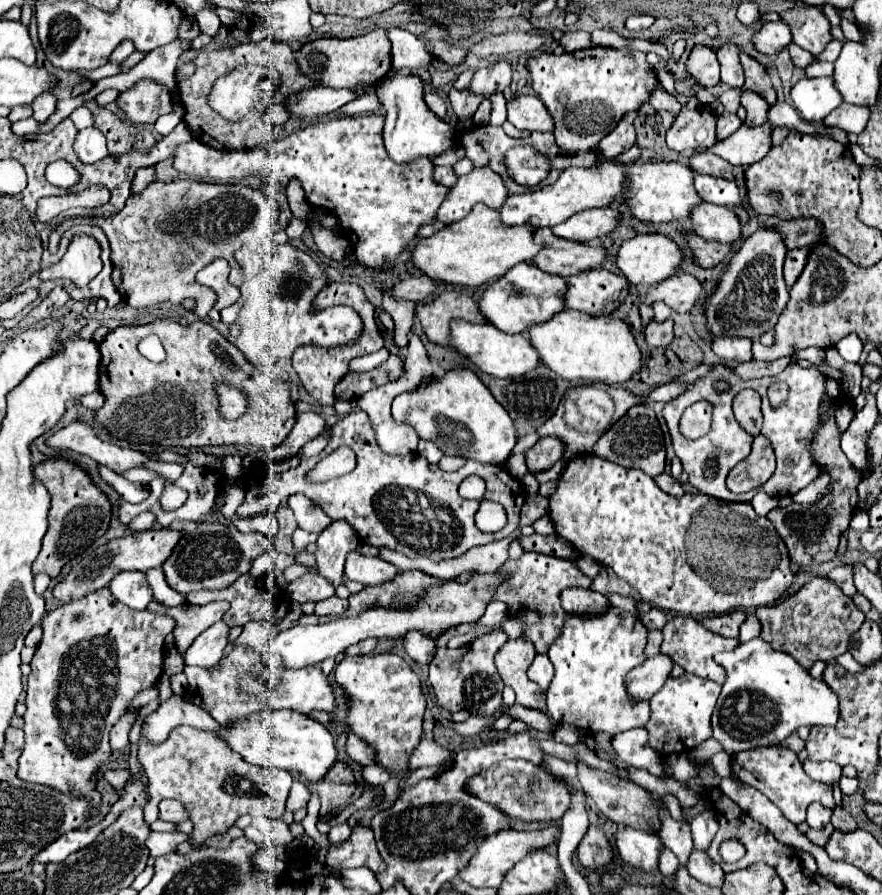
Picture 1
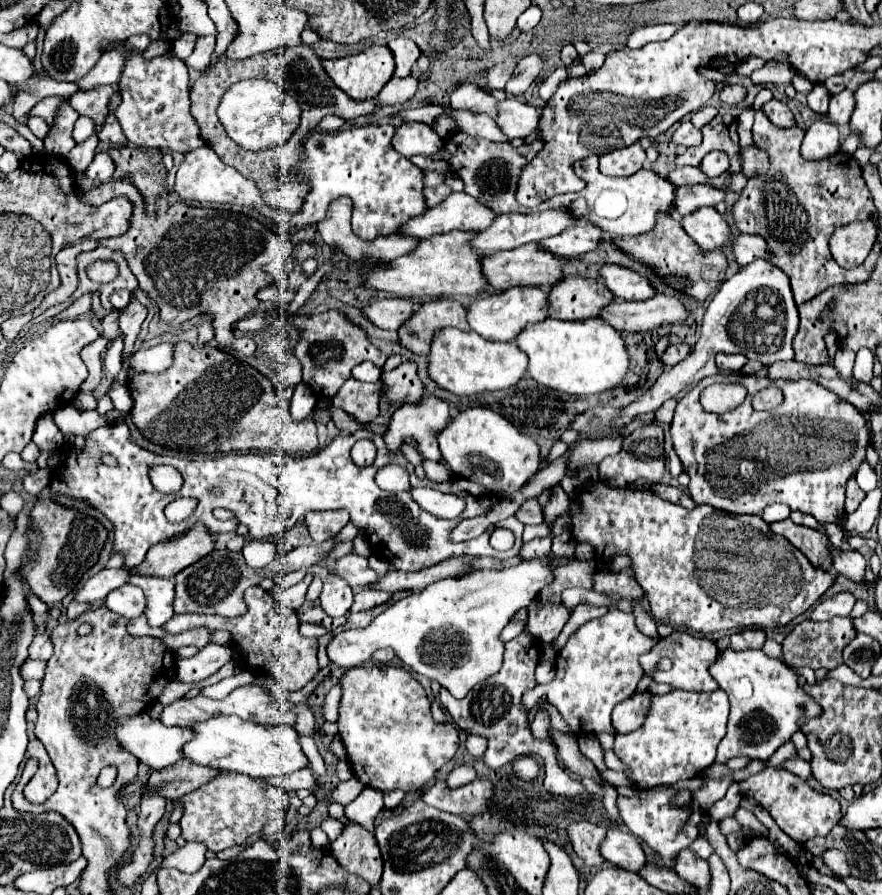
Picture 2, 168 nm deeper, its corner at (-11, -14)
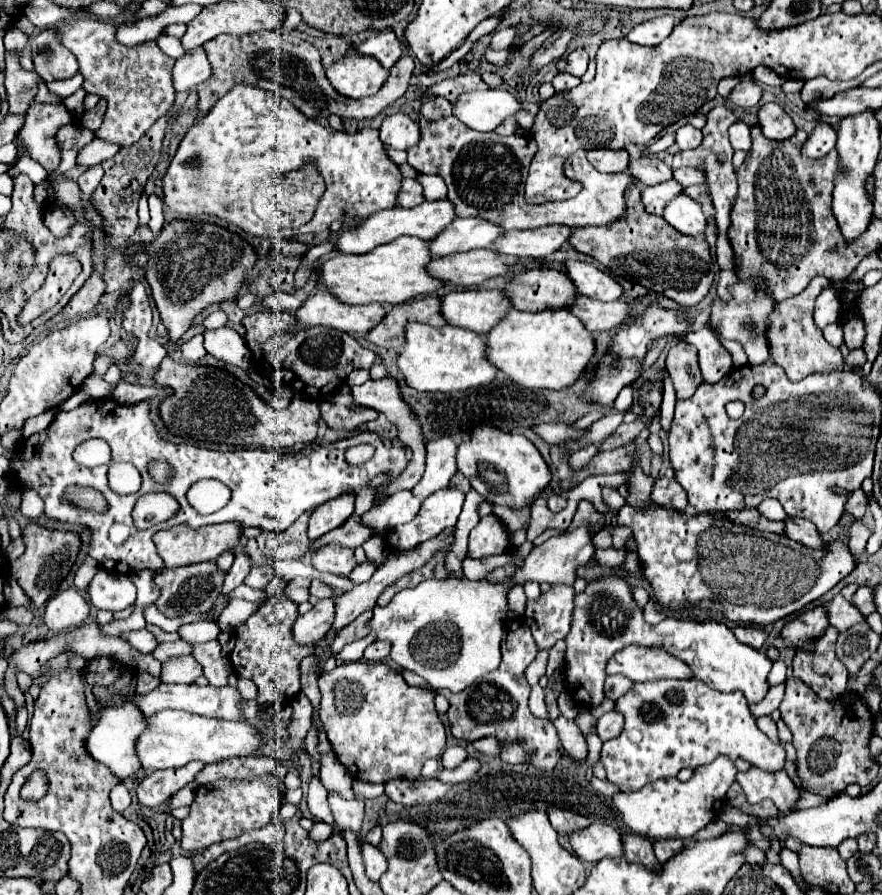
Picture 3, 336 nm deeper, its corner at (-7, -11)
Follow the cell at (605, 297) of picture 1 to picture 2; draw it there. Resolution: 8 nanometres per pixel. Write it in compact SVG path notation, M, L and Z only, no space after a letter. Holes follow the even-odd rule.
M565 276L563 282L555 284L549 292L551 300L551 318L561 318L561 320L589 320L589 318L599 318L601 310L611 304L613 292L603 286L597 280L589 278L575 278L575 276Z

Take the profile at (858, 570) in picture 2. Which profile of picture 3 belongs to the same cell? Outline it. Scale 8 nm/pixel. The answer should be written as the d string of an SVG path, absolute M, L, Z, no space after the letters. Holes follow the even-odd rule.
M787 517L785 521L785 537L803 543L805 547L823 547L823 539L821 535L815 531L813 523L807 523L807 519L797 519L797 517Z

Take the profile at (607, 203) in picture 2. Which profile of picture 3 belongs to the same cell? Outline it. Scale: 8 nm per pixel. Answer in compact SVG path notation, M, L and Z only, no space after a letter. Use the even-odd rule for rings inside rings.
M417 113L417 123L421 129L421 139L415 147L407 149L407 163L419 173L437 173L445 179L449 189L447 199L453 203L457 217L481 217L503 227L505 231L537 229L543 225L607 225L623 217L625 189L635 181L631 181L631 175L627 173L599 173L595 167L591 167L591 163L587 163L585 151L575 151L563 165L565 177L581 183L583 189L579 195L565 201L529 205L523 193L529 163L537 153L537 143L533 139L527 141L527 135L501 137L495 131L471 131L455 117L429 121Z

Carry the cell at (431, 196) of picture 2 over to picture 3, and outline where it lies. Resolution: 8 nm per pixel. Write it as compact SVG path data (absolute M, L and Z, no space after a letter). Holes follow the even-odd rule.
M403 179L401 181L401 189L397 193L397 203L395 207L403 207L403 209L411 209L419 203L423 203L423 189L415 179Z

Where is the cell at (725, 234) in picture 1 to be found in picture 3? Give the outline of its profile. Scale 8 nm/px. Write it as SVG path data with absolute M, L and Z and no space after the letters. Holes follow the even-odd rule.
M687 195L673 197L663 209L663 219L679 233L691 237L703 237L703 231L707 227L707 219L701 211L701 205L697 205Z

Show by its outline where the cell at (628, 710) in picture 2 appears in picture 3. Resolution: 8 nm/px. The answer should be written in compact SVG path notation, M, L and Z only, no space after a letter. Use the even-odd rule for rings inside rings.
M609 711L597 721L597 735L601 741L615 739L621 733L621 729L623 729L623 715L619 715L617 711Z

